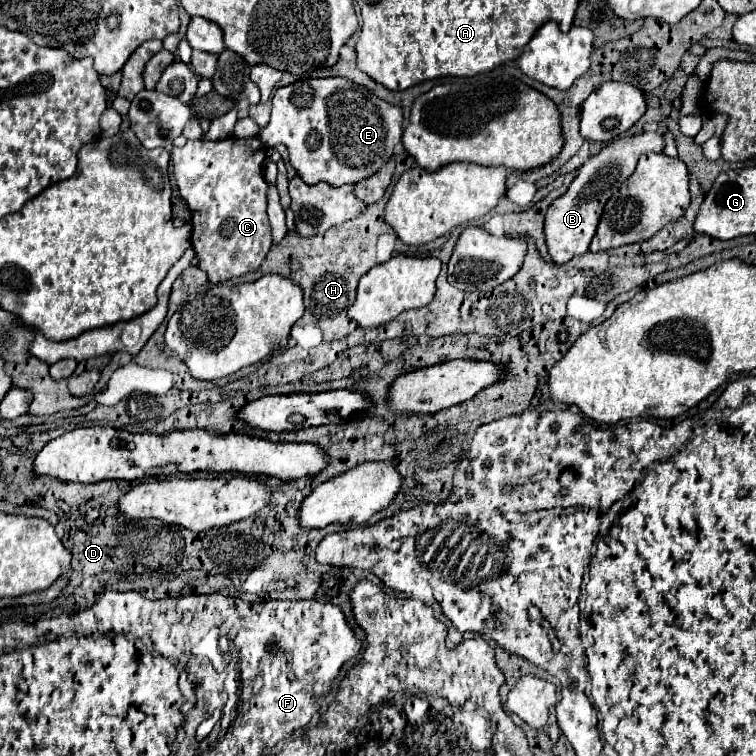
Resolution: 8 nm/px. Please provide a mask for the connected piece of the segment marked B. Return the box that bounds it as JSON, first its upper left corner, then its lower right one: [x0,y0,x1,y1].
[546,132,666,264]

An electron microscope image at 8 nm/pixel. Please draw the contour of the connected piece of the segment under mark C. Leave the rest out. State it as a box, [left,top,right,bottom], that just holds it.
[172,138,272,284]

